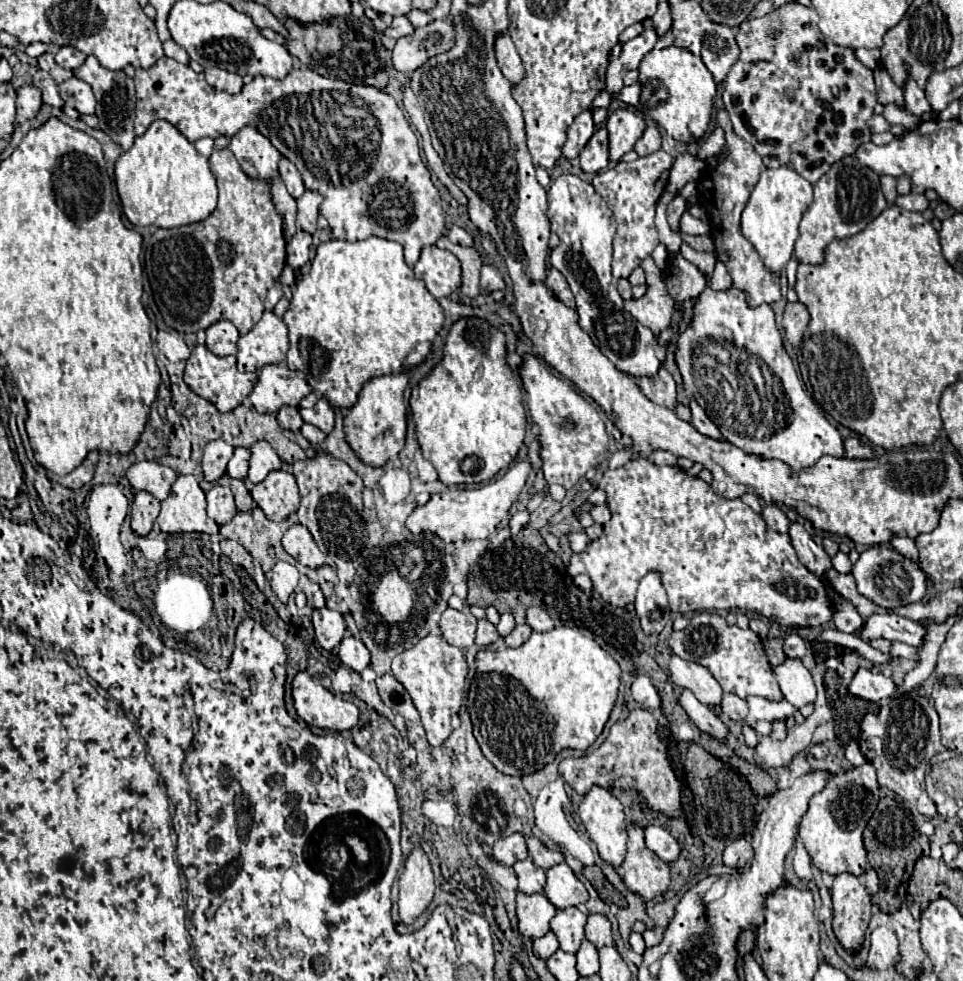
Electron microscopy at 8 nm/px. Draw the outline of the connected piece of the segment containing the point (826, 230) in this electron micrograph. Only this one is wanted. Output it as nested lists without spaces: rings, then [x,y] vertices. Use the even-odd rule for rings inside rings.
[[[848,155],[836,161],[820,179],[814,183],[814,203],[802,217],[800,237],[796,241],[796,257],[802,263],[822,263],[824,249],[832,239],[846,239],[862,231],[878,213],[888,207],[886,197],[880,189],[880,175],[866,169],[858,157]]]

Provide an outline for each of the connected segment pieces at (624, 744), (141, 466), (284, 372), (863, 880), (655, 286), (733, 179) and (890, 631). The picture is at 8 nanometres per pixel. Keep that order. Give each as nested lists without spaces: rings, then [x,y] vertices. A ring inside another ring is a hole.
[[[634,709],[628,721],[622,721],[626,729],[610,729],[610,737],[592,753],[582,757],[566,757],[560,761],[560,775],[564,781],[576,789],[578,795],[586,795],[592,785],[600,787],[630,787],[644,793],[648,805],[670,817],[680,815],[680,783],[668,763],[666,745],[658,739],[658,723],[646,709]],[[628,759],[628,765],[626,765]]]
[[[138,461],[130,465],[130,469],[126,471],[126,477],[134,489],[148,491],[158,501],[162,501],[168,497],[170,487],[176,481],[178,473],[158,461]]]
[[[276,363],[260,371],[258,383],[248,399],[260,413],[276,413],[282,405],[298,407],[300,399],[308,393],[312,393],[312,387],[306,381],[306,373],[290,371],[286,363]]]
[[[868,869],[862,877],[854,877],[852,873],[838,873],[834,877],[834,885],[830,889],[832,893],[832,901],[834,901],[834,921],[832,921],[832,929],[838,937],[838,941],[842,943],[844,949],[848,951],[856,951],[862,941],[864,941],[864,933],[872,915],[872,895],[880,889],[878,883],[878,875],[874,873],[874,869]]]
[[[646,257],[641,263],[646,271],[646,281],[650,285],[648,293],[642,299],[630,299],[624,301],[624,309],[636,317],[644,327],[652,329],[656,335],[670,325],[670,317],[674,311],[674,299],[666,295],[666,283],[664,275],[656,267],[656,263]]]
[[[718,109],[716,111],[716,123],[714,127],[722,127],[724,135],[726,135],[726,143],[722,147],[722,151],[716,155],[718,157],[718,165],[714,169],[708,171],[706,177],[700,179],[698,183],[698,191],[700,191],[700,199],[702,205],[706,207],[708,215],[710,215],[710,233],[714,237],[714,245],[716,245],[716,255],[718,259],[726,265],[734,287],[742,289],[748,295],[748,305],[750,307],[758,307],[762,303],[776,303],[782,295],[780,295],[780,275],[778,273],[770,273],[764,265],[762,259],[758,257],[758,251],[754,249],[754,245],[750,245],[750,241],[746,241],[746,237],[740,231],[740,215],[750,199],[750,193],[758,181],[758,175],[766,169],[760,155],[754,151],[754,147],[746,141],[742,141],[730,125],[730,115],[726,113],[726,109]]]
[[[872,615],[866,619],[864,629],[858,633],[858,637],[864,641],[884,637],[890,641],[904,641],[912,647],[922,647],[926,629],[916,621],[898,615]]]

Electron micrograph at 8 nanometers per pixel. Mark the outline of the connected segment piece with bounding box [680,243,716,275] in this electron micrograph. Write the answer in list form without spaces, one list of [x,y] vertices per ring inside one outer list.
[[[686,243],[682,245],[680,253],[682,253],[682,257],[684,257],[686,261],[690,261],[692,265],[696,265],[704,275],[712,275],[714,265],[716,265],[716,255],[714,255],[714,253],[700,253],[700,251],[694,251],[694,249],[688,247]]]

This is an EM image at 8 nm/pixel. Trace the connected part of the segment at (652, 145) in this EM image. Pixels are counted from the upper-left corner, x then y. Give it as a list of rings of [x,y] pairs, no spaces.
[[[646,127],[644,135],[636,141],[634,151],[640,157],[644,157],[644,155],[650,155],[650,153],[654,153],[658,149],[660,149],[660,131],[656,127]]]

